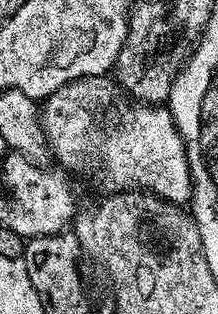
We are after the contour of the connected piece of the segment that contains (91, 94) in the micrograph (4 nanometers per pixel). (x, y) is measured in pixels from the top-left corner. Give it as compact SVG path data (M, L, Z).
M108 76L73 80L48 96L40 117L55 161L71 175L90 178L104 194L148 184L174 200L189 203L193 199L193 175L169 107L131 104L123 96L123 89Z

